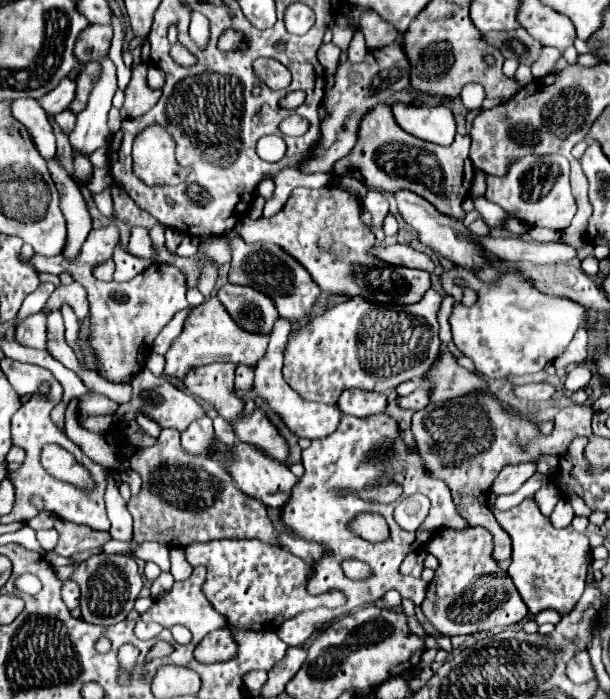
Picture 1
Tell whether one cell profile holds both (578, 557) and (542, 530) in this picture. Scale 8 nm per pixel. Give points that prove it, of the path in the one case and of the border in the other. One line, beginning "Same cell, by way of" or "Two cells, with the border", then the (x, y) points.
Same cell, by way of (558, 549)

